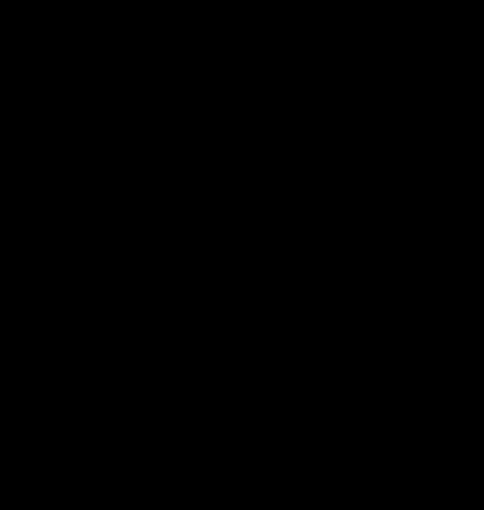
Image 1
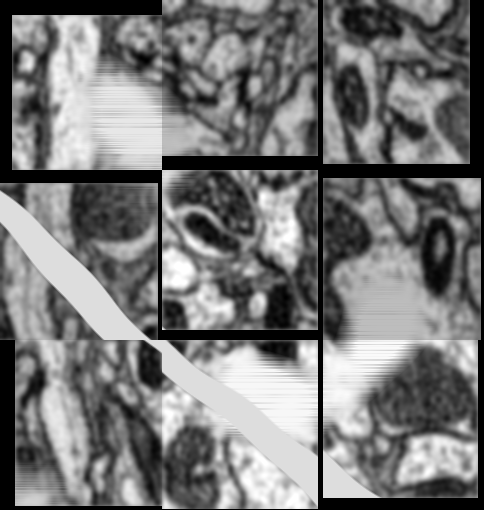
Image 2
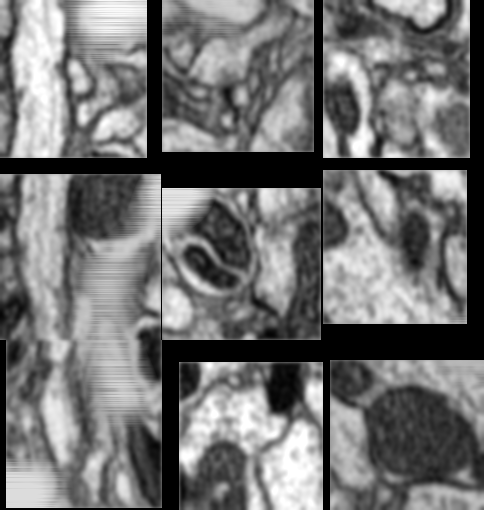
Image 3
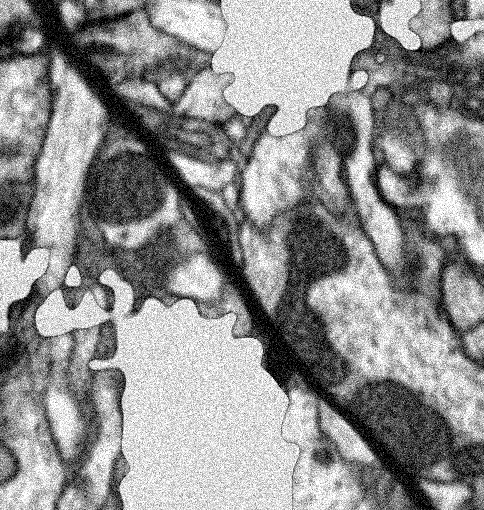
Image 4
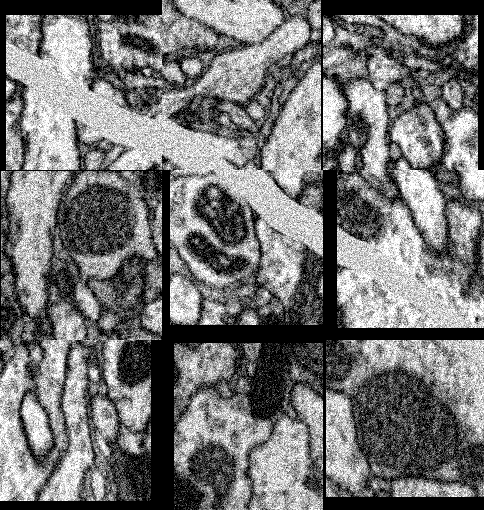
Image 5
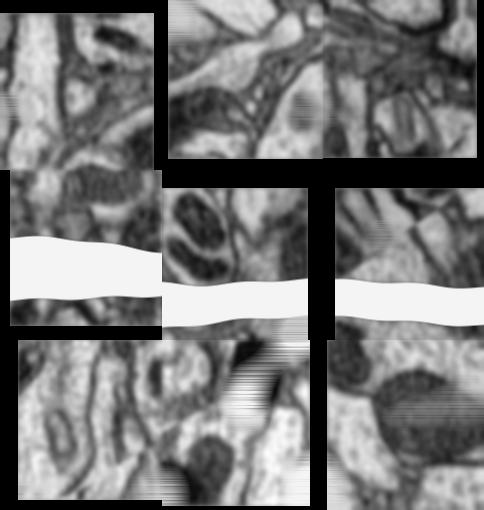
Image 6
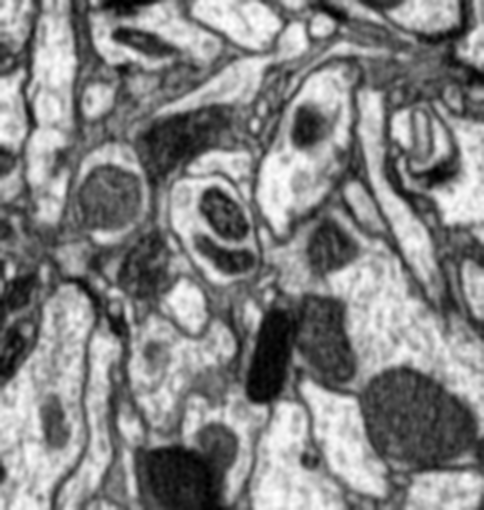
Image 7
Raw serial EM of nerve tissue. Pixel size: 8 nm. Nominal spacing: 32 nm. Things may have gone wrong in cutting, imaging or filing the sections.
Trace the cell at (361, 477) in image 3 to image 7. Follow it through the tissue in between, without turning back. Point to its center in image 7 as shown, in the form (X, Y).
(341, 433)

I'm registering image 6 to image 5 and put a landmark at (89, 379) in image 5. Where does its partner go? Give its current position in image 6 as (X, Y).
(115, 393)

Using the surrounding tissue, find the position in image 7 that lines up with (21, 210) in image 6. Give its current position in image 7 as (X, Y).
(21, 241)

